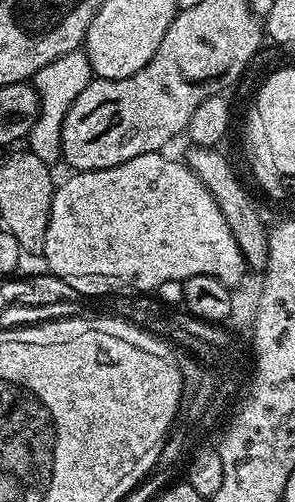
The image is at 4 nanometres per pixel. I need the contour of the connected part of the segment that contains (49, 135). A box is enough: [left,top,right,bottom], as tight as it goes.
[27,49,94,165]

